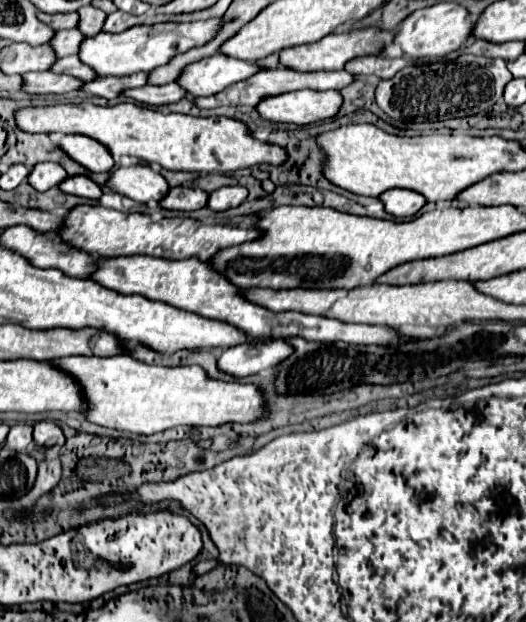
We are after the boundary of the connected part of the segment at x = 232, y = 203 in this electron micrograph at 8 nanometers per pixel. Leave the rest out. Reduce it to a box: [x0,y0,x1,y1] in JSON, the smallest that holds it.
[209,186,247,210]

